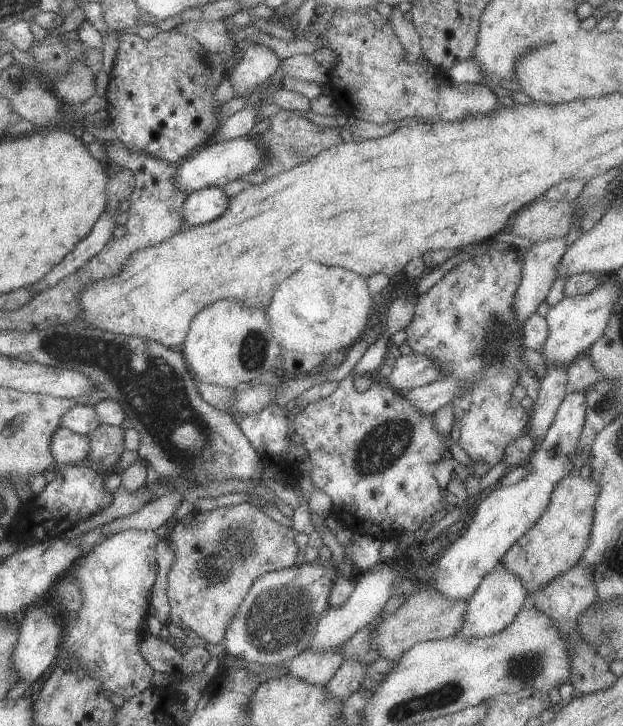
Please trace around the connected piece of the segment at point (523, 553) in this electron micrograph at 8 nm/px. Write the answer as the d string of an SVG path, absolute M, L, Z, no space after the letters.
M580 474L565 476L556 484L543 515L503 556L503 566L522 579L529 594L529 602L534 591L579 563L591 541L595 504L600 491L599 484L592 476L586 478L580 477Z

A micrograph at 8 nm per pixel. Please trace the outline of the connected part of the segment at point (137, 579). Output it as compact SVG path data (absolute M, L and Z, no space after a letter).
M128 529L107 536L100 544L94 545L89 553L86 553L74 566L70 576L80 588L83 596L83 605L78 611L79 620L66 621L63 633L61 654L57 663L64 663L67 667L84 667L91 675L98 677L104 685L109 698L110 695L118 695L123 699L129 699L151 686L154 669L141 655L139 642L144 636L140 625L148 616L148 592L152 590L156 582L156 544L159 539L153 530L141 531L140 529Z

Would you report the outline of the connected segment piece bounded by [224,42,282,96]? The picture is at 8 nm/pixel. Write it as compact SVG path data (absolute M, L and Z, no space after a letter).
M253 42L241 61L233 69L226 70L224 76L231 81L235 96L246 96L272 78L281 62L270 47Z

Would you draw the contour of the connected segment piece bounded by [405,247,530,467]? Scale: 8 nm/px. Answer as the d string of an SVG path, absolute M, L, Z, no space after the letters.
M504 248L504 250L491 249L488 252L475 256L469 260L463 261L461 264L453 267L448 271L434 286L432 286L427 293L417 296L417 303L415 306L415 317L409 326L405 328L407 332L406 343L412 348L414 353L422 353L428 355L431 361L434 361L446 374L446 377L450 377L454 380L459 380L459 383L463 386L463 392L453 399L450 403L455 408L454 422L459 420L462 424L460 430L461 437L459 438L458 444L466 451L466 454L473 460L474 463L486 463L492 467L495 464L502 463L504 449L507 444L510 444L513 440L516 440L519 436L524 433L528 433L529 416L530 411L523 408L520 402L517 402L514 396L512 396L512 389L518 384L518 376L520 371L526 366L522 360L524 346L523 346L523 324L517 319L514 314L513 304L515 294L519 284L521 283L521 276L523 271L523 262L521 261L520 254L521 249L515 248Z

